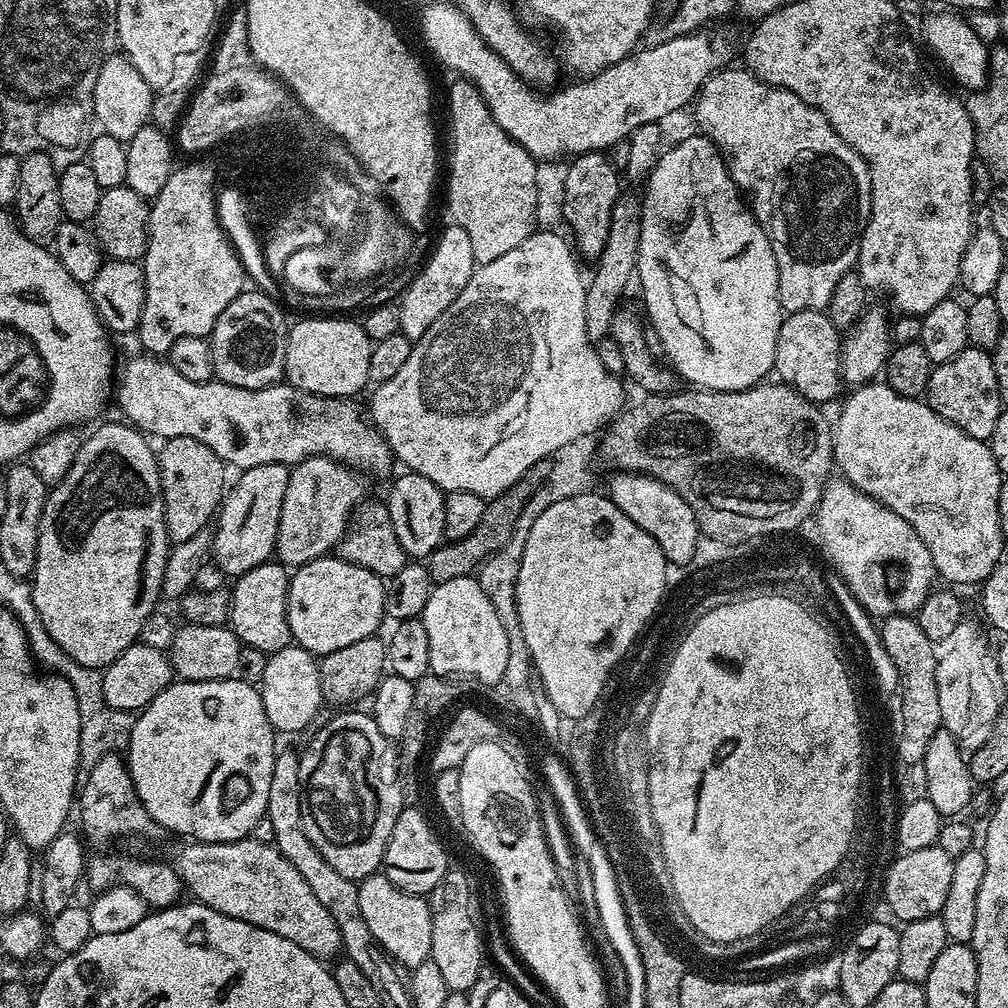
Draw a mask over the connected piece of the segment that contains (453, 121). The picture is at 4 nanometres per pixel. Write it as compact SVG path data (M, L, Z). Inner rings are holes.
M463 78L454 80L448 88L448 124L452 127L452 157L448 160L448 212L452 215L451 219L455 224L462 226L462 230L466 230L466 235L470 237L470 247L474 250L477 265L489 264L494 262L494 258L502 258L502 254L514 250L514 246L522 246L522 242L526 242L526 238L532 235L537 227L536 199L540 196L539 190L536 189L536 168L538 168L538 164L521 144L514 142L514 138L510 138L510 134L498 126L498 122L494 120L494 115L487 108L482 94L479 93L475 85Z

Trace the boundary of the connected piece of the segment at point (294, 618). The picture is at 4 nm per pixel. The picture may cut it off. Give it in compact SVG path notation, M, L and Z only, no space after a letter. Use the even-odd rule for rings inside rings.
M335 554L319 556L317 560L299 565L288 581L288 625L293 641L313 656L323 658L334 650L342 650L342 646L351 646L354 642L362 642L362 638L377 635L381 631L380 623L386 620L384 585L385 581L370 570L341 560Z

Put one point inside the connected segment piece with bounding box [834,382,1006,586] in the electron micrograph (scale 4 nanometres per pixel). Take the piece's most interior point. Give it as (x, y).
(896, 448)

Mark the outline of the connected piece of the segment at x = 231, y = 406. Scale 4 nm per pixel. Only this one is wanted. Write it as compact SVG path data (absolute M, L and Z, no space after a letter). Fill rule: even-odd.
M139 354L133 360L128 360L124 364L124 369L119 369L118 375L114 380L114 400L120 403L120 408L124 411L123 419L127 421L133 428L140 429L141 432L149 437L155 438L160 436L161 441L169 440L170 438L198 438L198 442L202 442L206 446L210 446L210 450L214 450L214 454L218 454L218 458L223 460L225 465L236 467L236 470L253 468L254 466L262 466L263 464L286 464L295 466L301 464L306 458L311 456L329 456L331 460L338 460L350 469L357 473L365 474L369 472L372 476L384 476L391 470L394 465L394 457L392 447L386 443L383 434L376 429L376 425L371 423L369 417L360 408L348 398L337 398L334 396L310 396L302 394L300 389L292 387L287 382L272 384L269 388L259 388L258 390L246 390L242 386L230 386L223 384L221 380L211 379L199 384L198 382L190 382L190 378L186 378L183 374L178 374L178 370L174 370L174 366L167 360L156 354Z

